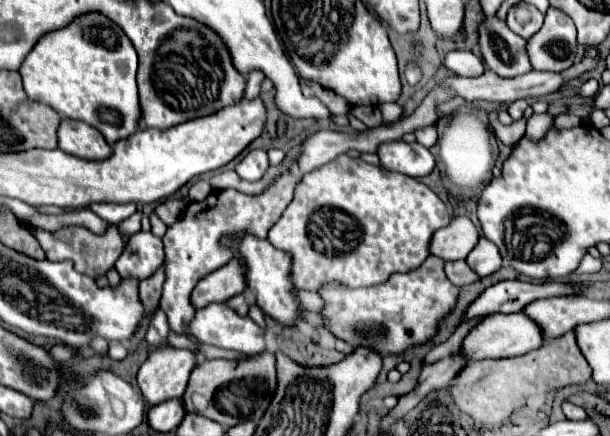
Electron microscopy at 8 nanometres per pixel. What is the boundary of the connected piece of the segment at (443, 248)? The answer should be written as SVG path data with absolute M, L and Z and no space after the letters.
M457 217L447 227L435 231L429 243L429 253L443 261L459 261L469 255L477 241L479 235L475 225L467 217Z

